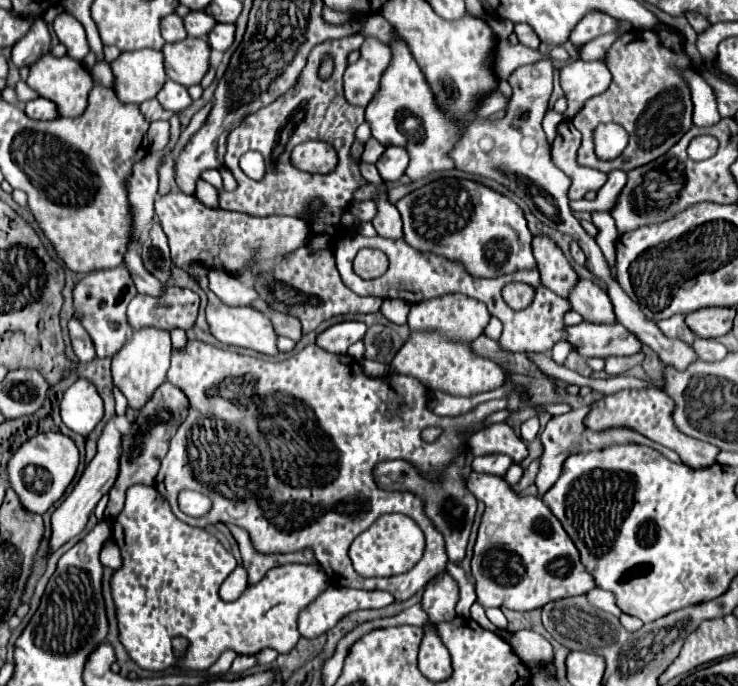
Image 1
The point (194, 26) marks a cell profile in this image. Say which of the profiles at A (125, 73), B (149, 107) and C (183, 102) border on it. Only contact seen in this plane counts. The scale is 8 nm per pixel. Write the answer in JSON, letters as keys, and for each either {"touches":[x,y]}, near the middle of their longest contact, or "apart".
{"A":"apart","B":"apart","C":"apart"}

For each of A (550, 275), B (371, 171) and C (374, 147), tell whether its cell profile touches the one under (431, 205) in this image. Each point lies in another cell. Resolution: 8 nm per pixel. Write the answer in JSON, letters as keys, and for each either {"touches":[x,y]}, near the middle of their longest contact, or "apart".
{"A":{"touches":[532,251]},"B":"apart","C":"apart"}

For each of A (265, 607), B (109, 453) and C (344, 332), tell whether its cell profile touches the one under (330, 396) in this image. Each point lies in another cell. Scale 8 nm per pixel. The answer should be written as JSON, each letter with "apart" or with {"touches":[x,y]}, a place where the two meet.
{"A":{"touches":[173,512]},"B":"apart","C":{"touches":[329,350]}}

